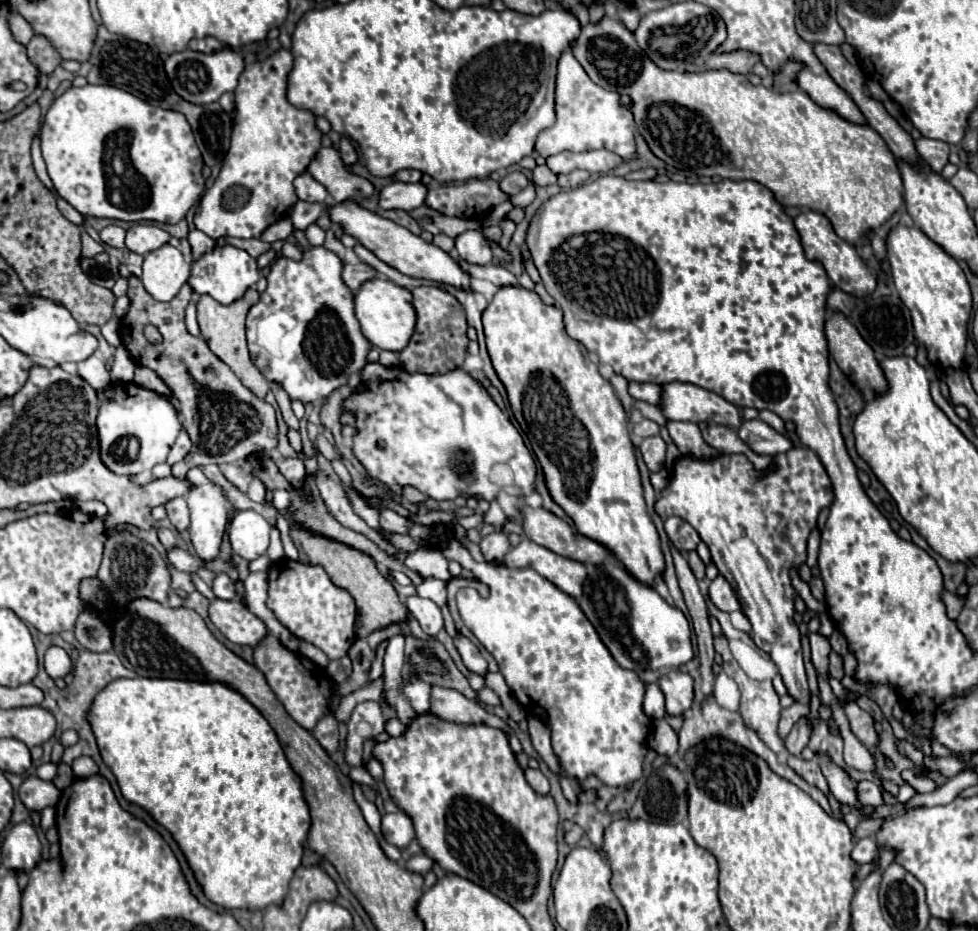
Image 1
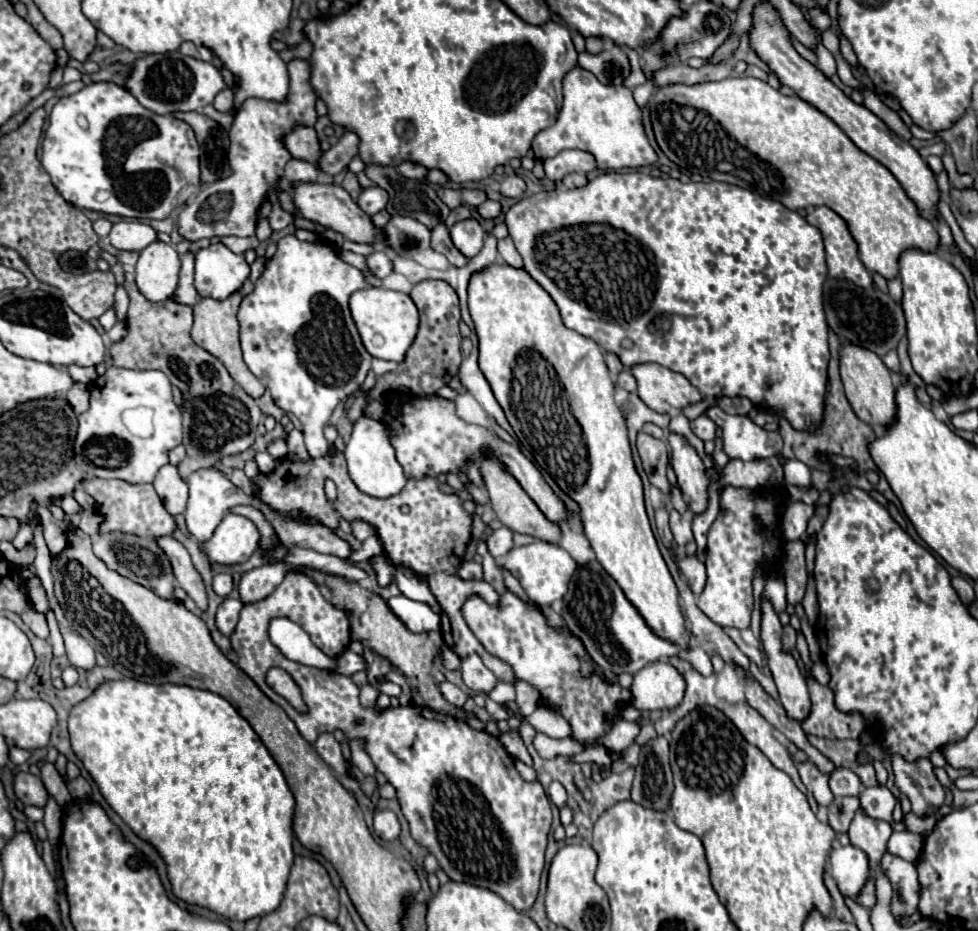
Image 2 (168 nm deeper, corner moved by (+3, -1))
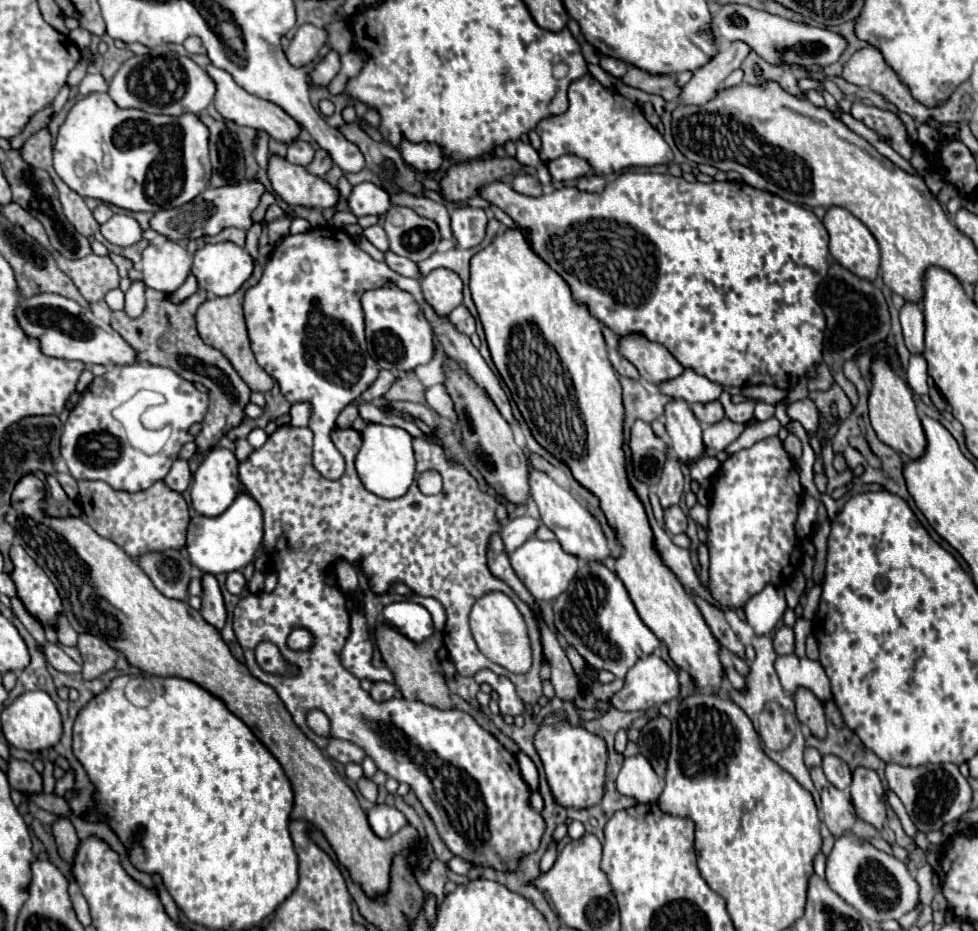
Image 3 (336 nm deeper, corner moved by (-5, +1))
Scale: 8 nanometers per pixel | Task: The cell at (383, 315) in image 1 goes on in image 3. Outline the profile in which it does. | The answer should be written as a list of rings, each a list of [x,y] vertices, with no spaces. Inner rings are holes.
[[[376,288],[362,294],[362,308],[366,316],[368,352],[380,368],[408,372],[434,358],[434,334],[424,316],[422,306],[400,288]]]

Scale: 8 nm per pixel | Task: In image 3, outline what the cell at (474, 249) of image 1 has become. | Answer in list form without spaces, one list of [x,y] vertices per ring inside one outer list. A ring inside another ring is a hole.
[[[472,206],[452,208],[450,216],[452,216],[452,232],[460,248],[474,248],[484,240],[488,218],[482,208]]]

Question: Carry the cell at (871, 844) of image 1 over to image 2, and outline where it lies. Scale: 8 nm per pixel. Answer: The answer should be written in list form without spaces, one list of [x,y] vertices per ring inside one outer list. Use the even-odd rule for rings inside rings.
[[[852,844],[840,846],[830,852],[830,862],[830,872],[838,884],[840,894],[856,902],[860,892],[864,890],[864,884],[868,884],[870,880],[870,860],[866,852]]]

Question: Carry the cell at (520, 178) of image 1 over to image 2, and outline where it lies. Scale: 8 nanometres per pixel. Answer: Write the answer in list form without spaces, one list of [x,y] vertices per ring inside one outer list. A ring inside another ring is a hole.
[[[516,174],[506,176],[500,184],[500,194],[508,196],[508,198],[522,198],[524,190],[526,190],[526,182]]]

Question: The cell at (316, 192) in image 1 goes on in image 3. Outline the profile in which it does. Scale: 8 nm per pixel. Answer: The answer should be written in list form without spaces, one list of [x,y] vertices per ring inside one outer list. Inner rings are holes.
[[[294,142],[292,146],[288,146],[288,154],[286,154],[286,160],[292,162],[292,164],[298,164],[298,166],[308,166],[314,158],[314,150],[308,142]]]

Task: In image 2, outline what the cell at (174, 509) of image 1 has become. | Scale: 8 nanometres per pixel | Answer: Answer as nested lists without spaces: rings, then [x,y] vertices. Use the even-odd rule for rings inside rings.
[[[166,464],[160,468],[158,476],[154,478],[154,488],[158,496],[162,498],[166,510],[176,516],[186,510],[186,500],[188,500],[188,484],[180,478],[178,468],[172,464]]]

